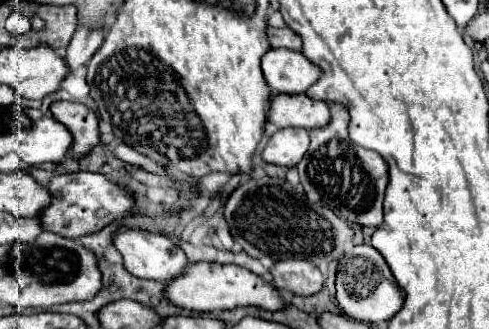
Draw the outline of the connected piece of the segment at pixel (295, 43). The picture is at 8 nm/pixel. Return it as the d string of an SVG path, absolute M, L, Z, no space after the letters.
M267 27L267 37L271 47L287 47L293 51L301 51L301 37L297 37L297 33L293 33L293 29L283 27L283 29L275 29L275 27Z

